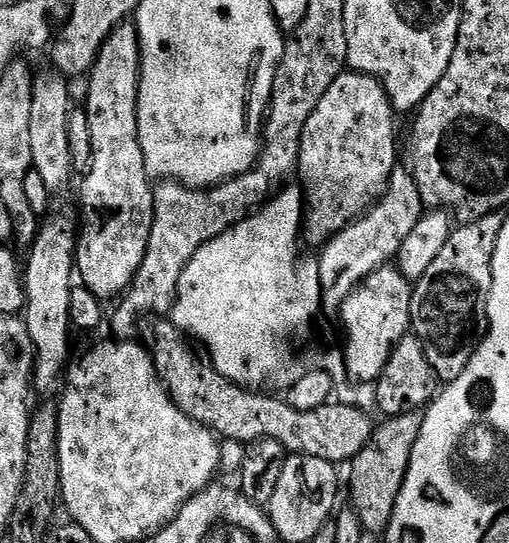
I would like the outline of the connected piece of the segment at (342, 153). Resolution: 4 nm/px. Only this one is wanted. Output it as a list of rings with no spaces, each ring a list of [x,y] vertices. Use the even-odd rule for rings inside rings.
[[[347,71],[328,87],[324,99],[316,103],[316,111],[304,123],[300,143],[297,180],[304,194],[304,241],[315,247],[326,245],[344,227],[365,215],[386,194],[392,171],[399,164],[398,141],[394,138],[396,110],[390,104],[382,84],[375,77]]]

